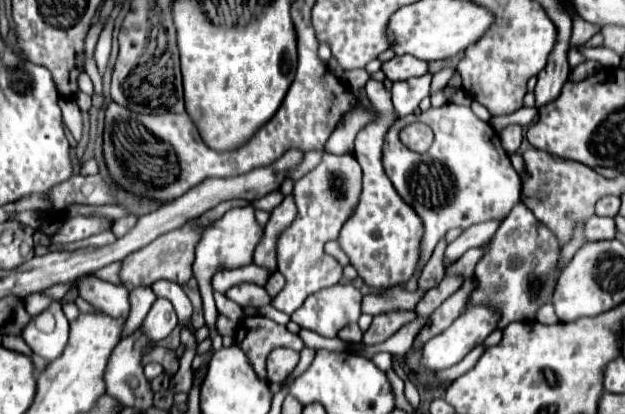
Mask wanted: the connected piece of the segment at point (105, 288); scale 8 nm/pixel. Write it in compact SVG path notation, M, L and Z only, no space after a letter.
M82 276L76 288L78 288L78 296L84 298L98 312L104 312L114 318L126 318L130 312L126 286L110 284L96 276Z

